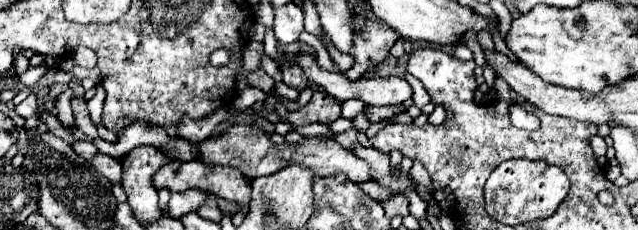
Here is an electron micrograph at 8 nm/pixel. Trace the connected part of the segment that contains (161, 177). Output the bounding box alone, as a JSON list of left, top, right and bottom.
[154,161,246,203]

